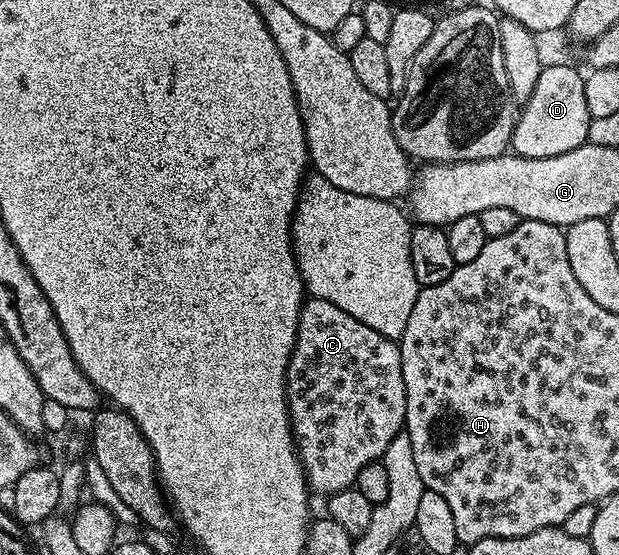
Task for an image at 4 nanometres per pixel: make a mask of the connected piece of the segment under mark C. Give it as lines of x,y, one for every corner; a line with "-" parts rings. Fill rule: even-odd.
315,298
305,299
298,318
296,345
288,363
288,380
284,383
284,392
288,395
288,419
292,421
296,453
300,455
300,464
304,467
304,477
308,480
309,489
315,495
317,492
321,498
333,496
338,490
353,487
362,466
377,463
383,457
386,446
390,446
390,442
394,442
394,438
401,435
404,428
406,386
402,382
402,358
400,357
399,343
378,334
378,330
370,330
370,326
366,326
366,322
358,322
358,318
350,318
350,314
346,314
346,310
338,310
338,306
334,306
334,302
326,302

